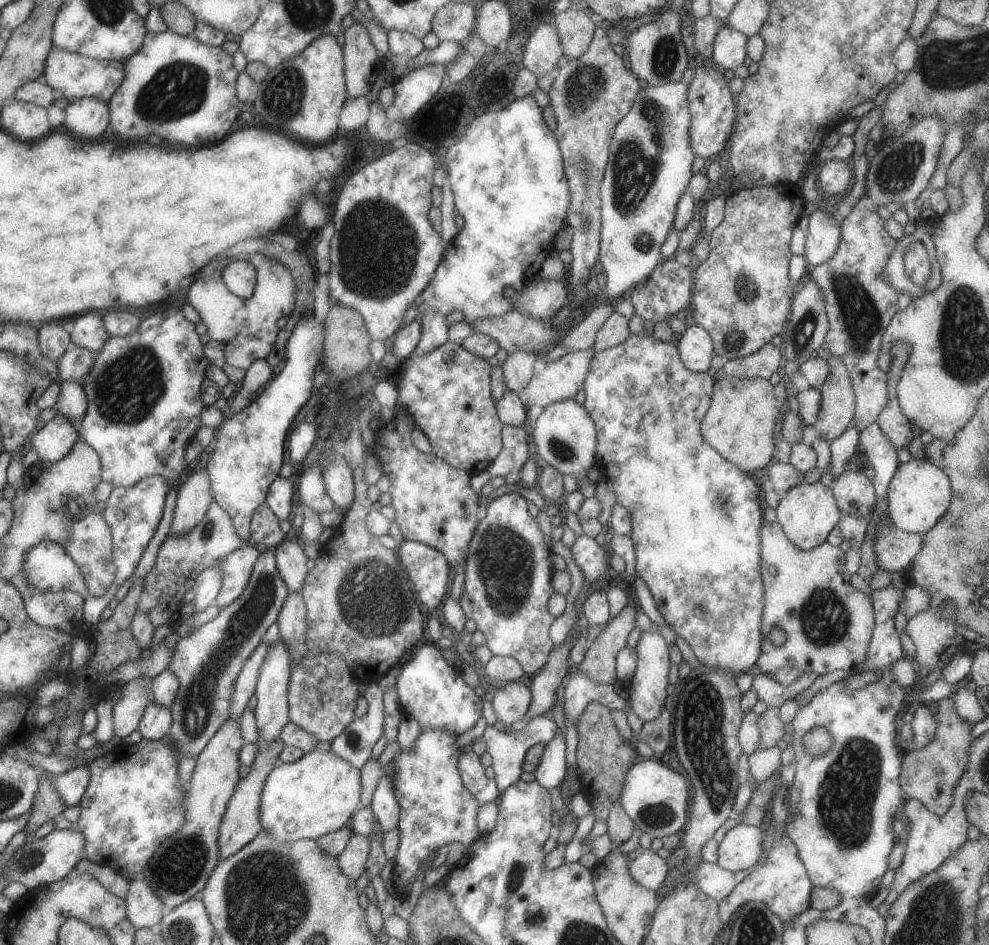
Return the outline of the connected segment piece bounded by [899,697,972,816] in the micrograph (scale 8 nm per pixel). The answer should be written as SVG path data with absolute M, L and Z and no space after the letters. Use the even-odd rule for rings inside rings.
M951 697L931 700L924 704L936 720L934 737L927 746L912 748L904 756L900 766L900 789L903 797L917 799L929 812L941 816L953 804L954 786L966 769L968 750L971 742L971 727L957 713Z

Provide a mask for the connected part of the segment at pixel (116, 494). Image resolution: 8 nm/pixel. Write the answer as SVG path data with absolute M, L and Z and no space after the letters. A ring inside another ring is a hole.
M151 475L130 487L112 487L106 502L101 505L103 518L109 524L113 535L113 561L118 569L115 571L115 580L111 586L108 586L107 592L102 597L87 596L87 602L82 602L82 615L86 631L91 626L98 624L101 611L111 602L111 598L115 596L115 590L122 585L126 578L134 574L136 564L158 527L164 508L164 498L170 488L170 482L159 475Z

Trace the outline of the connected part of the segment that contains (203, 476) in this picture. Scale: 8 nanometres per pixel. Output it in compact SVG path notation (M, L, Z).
M206 468L193 472L181 481L177 489L170 533L183 534L193 529L205 516L209 504L213 501Z

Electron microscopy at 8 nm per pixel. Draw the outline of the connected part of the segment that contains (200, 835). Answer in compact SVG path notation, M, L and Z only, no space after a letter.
M225 719L196 756L192 775L185 786L183 824L159 843L139 876L157 893L164 912L174 909L202 890L211 870L218 863L218 830L227 803L241 780L237 773L240 764L237 754L243 745L239 719Z

